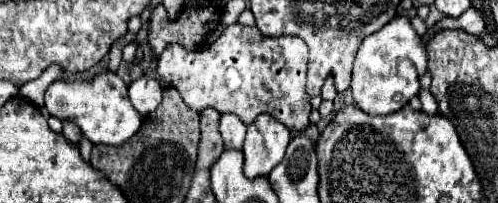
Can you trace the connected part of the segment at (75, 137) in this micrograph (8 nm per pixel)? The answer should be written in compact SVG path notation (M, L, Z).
M63 122L63 136L67 138L67 142L71 142L73 146L79 146L79 138L81 138L81 132L79 128L73 124L73 122Z

